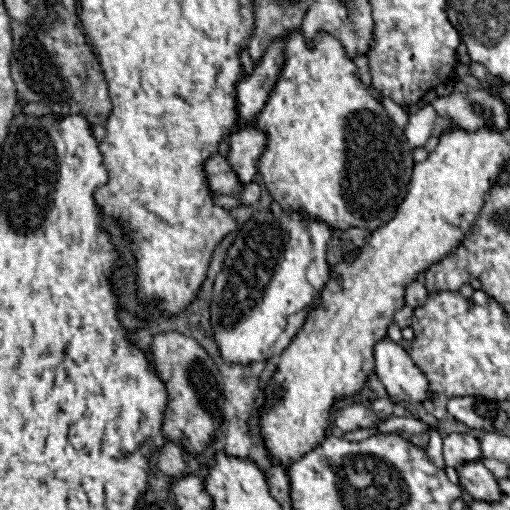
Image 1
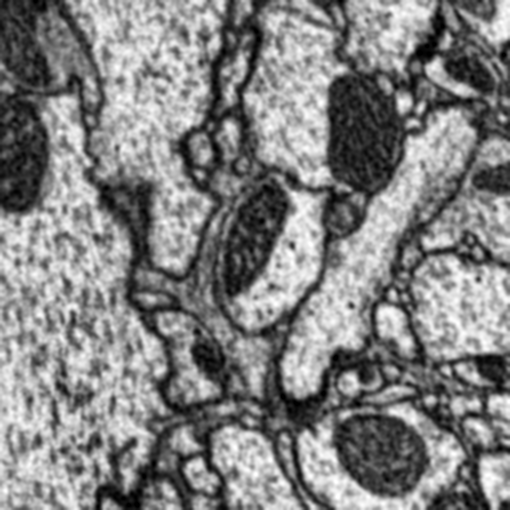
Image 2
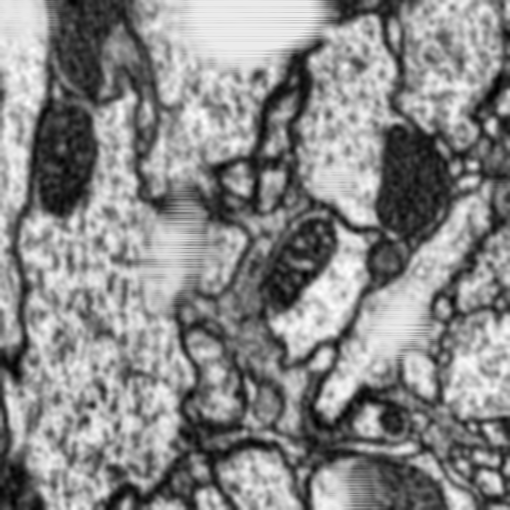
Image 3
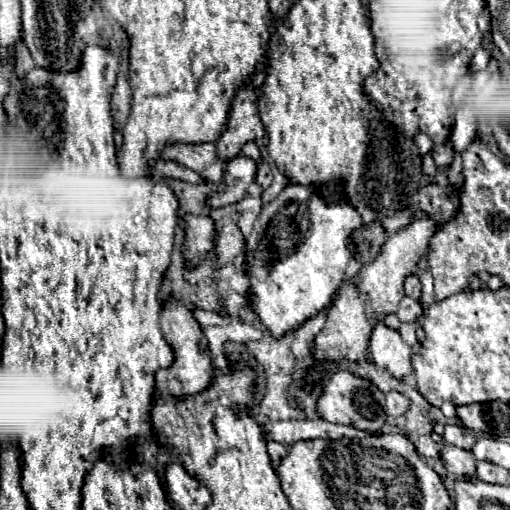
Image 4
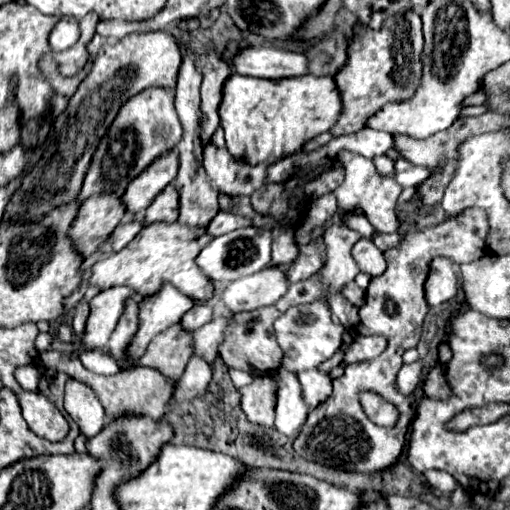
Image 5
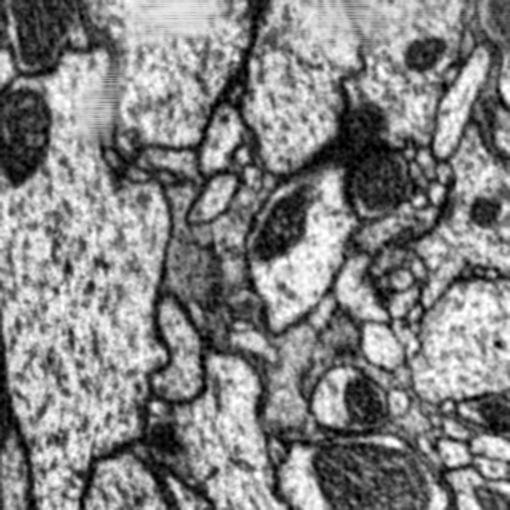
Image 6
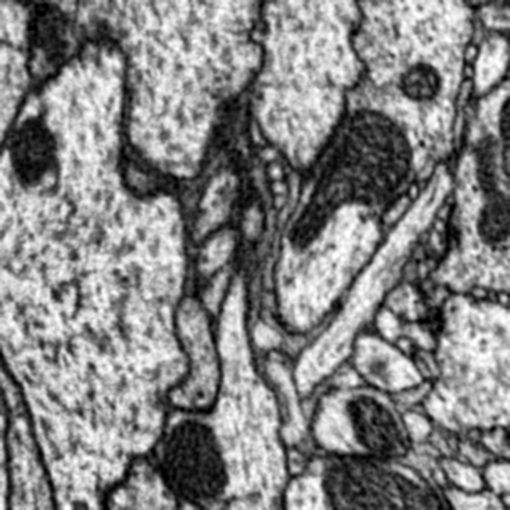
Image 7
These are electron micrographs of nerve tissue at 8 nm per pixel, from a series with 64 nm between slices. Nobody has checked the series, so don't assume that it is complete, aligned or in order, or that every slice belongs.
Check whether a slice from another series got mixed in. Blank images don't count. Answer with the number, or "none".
5

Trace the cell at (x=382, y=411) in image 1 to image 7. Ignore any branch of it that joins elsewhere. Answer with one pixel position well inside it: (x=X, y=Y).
(x=420, y=428)

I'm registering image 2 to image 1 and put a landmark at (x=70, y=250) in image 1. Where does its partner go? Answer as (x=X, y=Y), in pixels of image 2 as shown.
(x=65, y=236)

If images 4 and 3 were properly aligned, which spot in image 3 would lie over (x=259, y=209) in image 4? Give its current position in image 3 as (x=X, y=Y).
(x=285, y=226)

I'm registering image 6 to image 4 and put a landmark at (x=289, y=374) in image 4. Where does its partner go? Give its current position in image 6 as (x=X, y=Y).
(x=285, y=378)

